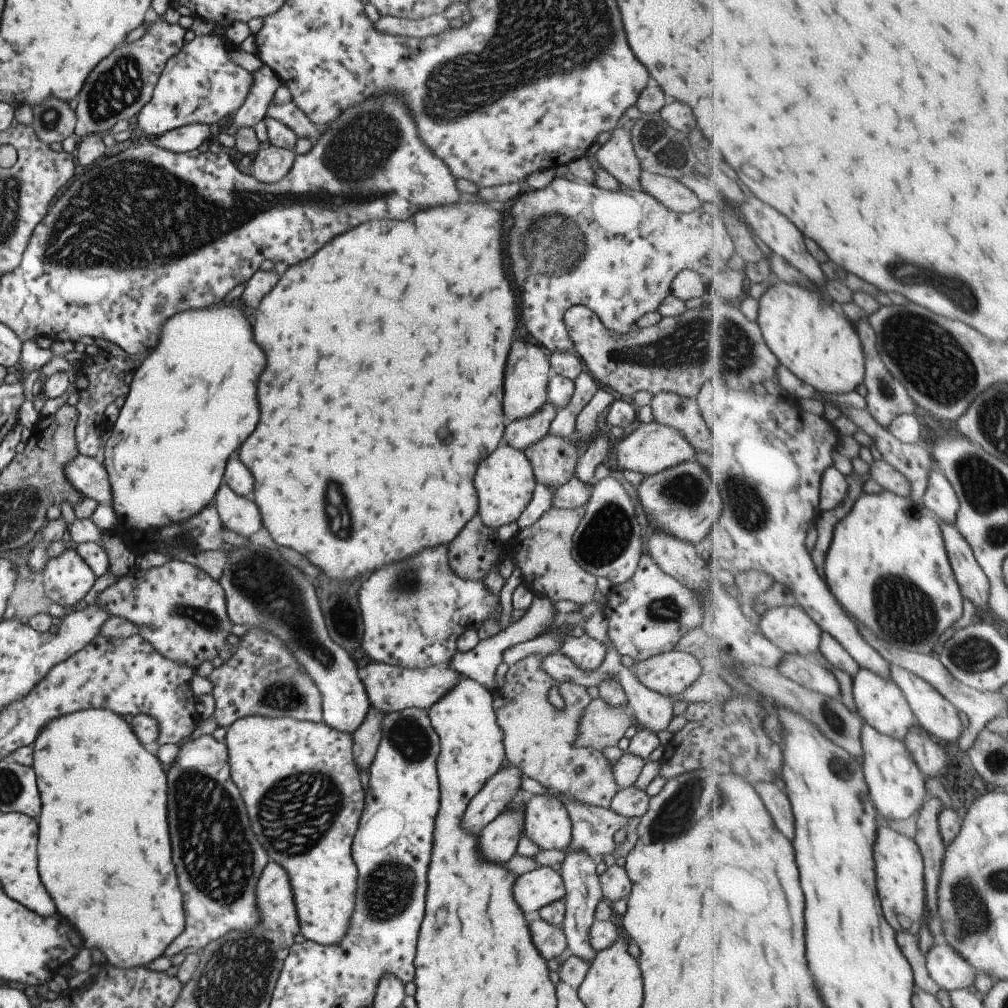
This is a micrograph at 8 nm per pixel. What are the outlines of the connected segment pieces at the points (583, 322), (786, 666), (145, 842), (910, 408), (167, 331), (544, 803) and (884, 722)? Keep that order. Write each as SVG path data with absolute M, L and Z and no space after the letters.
M581 305L567 308L563 312L563 324L567 336L573 344L572 352L583 362L585 371L590 374L600 387L608 389L618 396L633 396L639 390L649 392L651 396L659 392L673 392L685 398L694 398L699 390L699 384L691 382L691 366L671 372L663 366L641 366L629 358L629 352L637 346L655 342L677 329L677 316L661 317L659 322L652 326L633 331L630 329L624 335L615 334L601 324L600 320L589 310Z
M787 655L781 660L777 670L783 672L791 680L796 680L797 684L802 684L805 688L827 697L837 699L841 696L841 686L835 674L827 666L818 664L813 656Z
M107 708L85 709L75 711L65 716L57 716L49 720L39 731L37 738L32 742L32 768L35 772L35 784L41 798L41 812L36 820L37 831L37 874L39 880L53 900L56 912L69 920L73 928L77 928L77 934L83 940L83 947L95 948L106 958L106 964L117 968L143 967L153 959L161 957L167 944L180 935L185 928L185 912L183 912L183 896L177 884L175 868L171 862L171 844L169 844L169 830L167 830L167 802L166 800L166 776L153 750L143 747L137 740L131 726L117 716L109 712Z
M860 319L854 324L866 356L867 366L864 383L868 388L868 394L865 397L867 400L867 409L873 415L873 418L877 419L879 424L889 428L890 424L899 415L905 413L914 414L915 410L917 410L918 404L913 398L911 398L911 394L907 392L907 388L905 388L905 386L903 386L903 384L901 384L901 382L889 372L889 368L887 368L882 361L881 354L879 354L878 350L876 333L872 329L869 320Z
M230 304L212 306L211 308L199 308L199 310L186 310L173 314L161 324L161 332L157 336L155 348L147 352L147 356L139 365L135 366L133 376L129 381L129 388L125 395L125 401L119 409L118 416L113 424L109 438L104 445L103 468L109 477L111 486L110 506L121 522L131 528L133 532L148 534L159 531L161 528L171 524L183 523L192 516L197 515L206 506L212 503L213 497L222 483L224 466L229 458L229 454L241 446L241 442L253 432L257 420L259 420L259 410L257 410L257 378L261 370L265 368L265 354L261 348L253 342L251 326L247 323L247 318L241 314L239 308Z
M531 796L523 806L522 834L539 850L563 852L571 840L571 821L557 798Z
M861 668L853 677L852 696L854 697L858 714L864 722L869 722L869 724L873 725L873 728L877 728L879 732L883 732L887 736L905 740L909 730L913 726L920 724L913 712L913 708L911 708L911 704L903 694L903 690L899 688L899 684L893 678L885 680L879 674L875 674L875 672L867 670L867 668Z

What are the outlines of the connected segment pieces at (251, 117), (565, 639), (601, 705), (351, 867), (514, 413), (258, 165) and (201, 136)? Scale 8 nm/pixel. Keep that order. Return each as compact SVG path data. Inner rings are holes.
M262 64L252 75L253 80L251 80L251 86L243 104L231 116L229 134L233 134L239 126L253 127L259 120L262 120L275 90L280 85L275 72L265 64Z
M567 632L561 636L556 652L571 659L579 670L589 671L603 662L607 650L605 650L605 644L585 634L575 637Z
M599 698L591 700L579 718L576 746L603 750L616 746L625 730L635 723L626 706L609 706Z
M249 716L230 724L224 744L229 776L245 802L251 830L259 844L269 848L267 856L289 872L299 932L307 941L321 945L339 944L353 912L357 869L351 858L351 842L365 798L359 771L353 764L352 735L333 730L322 721Z
M519 340L513 342L509 350L509 360L505 364L505 380L503 380L503 417L506 422L531 416L548 402L546 390L550 374L547 357L539 345Z
M269 145L267 148L261 148L257 154L253 154L251 160L251 175L249 179L272 183L281 180L295 158L295 152L292 150L275 148Z
M193 123L155 136L152 143L156 144L157 148L164 148L169 152L196 152L197 146L207 139L209 134L208 125Z

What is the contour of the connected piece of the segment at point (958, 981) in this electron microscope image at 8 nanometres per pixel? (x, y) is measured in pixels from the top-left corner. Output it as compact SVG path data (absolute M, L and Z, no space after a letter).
M947 942L933 945L926 953L927 970L941 989L966 989L975 982L978 969Z

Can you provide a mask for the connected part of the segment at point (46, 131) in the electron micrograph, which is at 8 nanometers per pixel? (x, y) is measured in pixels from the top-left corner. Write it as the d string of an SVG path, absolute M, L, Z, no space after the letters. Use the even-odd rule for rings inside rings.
M47 98L41 104L33 106L31 126L35 136L49 145L51 142L61 142L73 136L75 114L67 102L57 98Z

